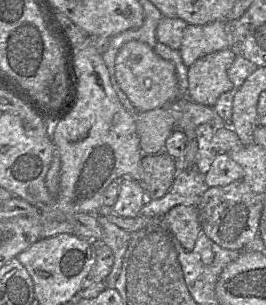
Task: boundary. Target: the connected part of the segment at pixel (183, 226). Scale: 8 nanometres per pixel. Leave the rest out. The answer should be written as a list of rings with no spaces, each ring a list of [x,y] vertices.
[[[180,204],[171,208],[161,218],[182,247],[191,251],[202,232],[197,206]]]

